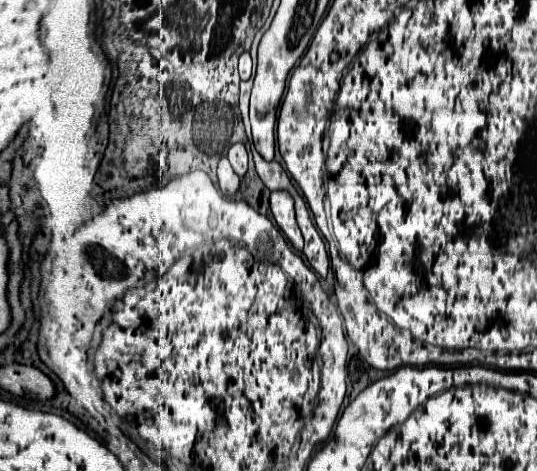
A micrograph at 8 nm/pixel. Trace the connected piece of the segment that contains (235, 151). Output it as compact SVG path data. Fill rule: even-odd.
M234 143L234 145L230 145L226 157L228 157L232 169L234 169L240 177L244 177L246 169L248 169L248 153L246 153L244 143Z

